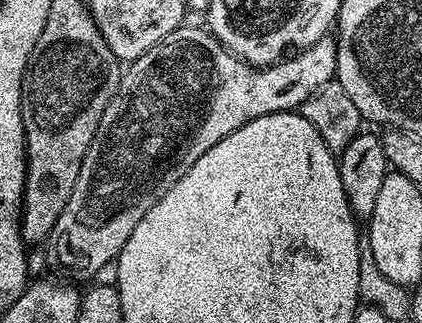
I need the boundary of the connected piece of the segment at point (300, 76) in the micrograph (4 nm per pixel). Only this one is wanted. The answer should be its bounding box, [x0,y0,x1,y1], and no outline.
[51,25,337,279]

